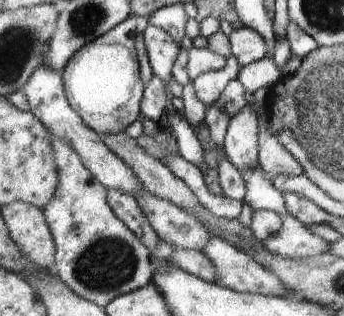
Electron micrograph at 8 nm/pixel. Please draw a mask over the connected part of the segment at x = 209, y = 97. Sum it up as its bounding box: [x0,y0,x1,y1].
[193,54,240,108]

